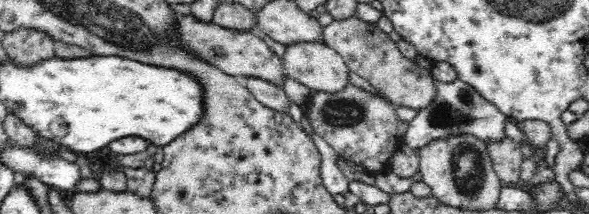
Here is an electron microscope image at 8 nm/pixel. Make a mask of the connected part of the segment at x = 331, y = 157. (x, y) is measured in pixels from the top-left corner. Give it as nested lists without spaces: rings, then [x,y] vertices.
[[[317,133],[310,137],[318,150],[320,150],[320,160],[322,160],[320,176],[322,176],[322,183],[332,195],[344,195],[346,191],[349,191],[349,181],[342,174],[342,170],[338,168],[338,164],[336,164],[338,157],[336,151]]]

